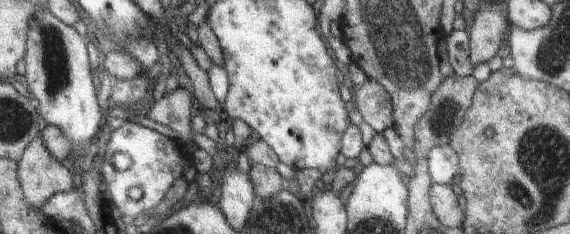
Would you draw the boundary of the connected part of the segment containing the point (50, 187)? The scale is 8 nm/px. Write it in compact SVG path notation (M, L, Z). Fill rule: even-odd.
M43 137L30 144L19 164L20 179L28 201L41 210L53 195L76 188L73 172L49 150Z

